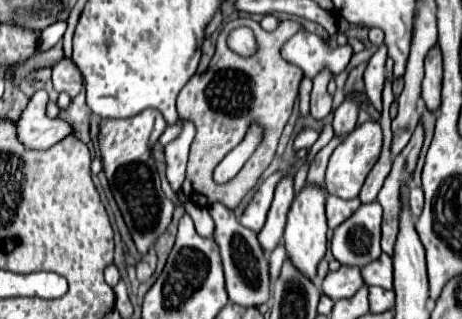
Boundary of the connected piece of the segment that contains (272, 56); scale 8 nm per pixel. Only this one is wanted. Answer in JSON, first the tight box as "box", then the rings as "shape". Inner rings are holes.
{"box":[177,18,303,210],"shape":[[[249,18],[231,20],[229,24],[223,26],[217,38],[217,50],[209,64],[209,70],[193,76],[179,92],[177,112],[181,118],[193,122],[196,130],[189,152],[183,194],[197,206],[209,208],[213,202],[223,202],[231,210],[237,208],[241,200],[247,196],[247,192],[255,188],[267,166],[273,162],[279,136],[293,112],[293,104],[299,98],[299,86],[303,80],[303,70],[295,64],[287,64],[281,58],[279,50],[299,30],[303,30],[303,26],[295,20],[281,20],[277,30],[273,32],[265,32],[257,22]],[[239,26],[249,26],[257,38],[257,50],[249,58],[235,54],[227,46],[227,36],[231,34],[231,30]],[[253,122],[257,122],[263,128],[261,144],[233,180],[229,180],[223,186],[215,184],[213,182],[215,166],[245,138]]]}

